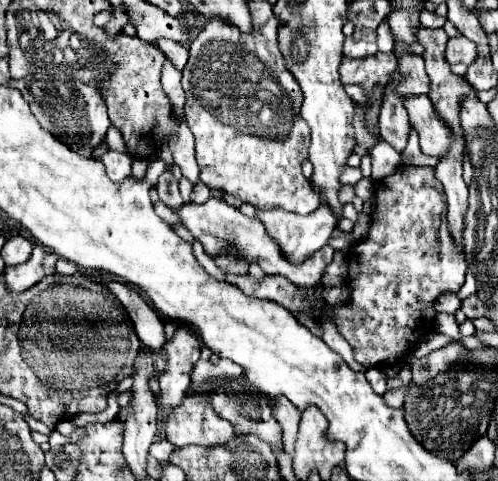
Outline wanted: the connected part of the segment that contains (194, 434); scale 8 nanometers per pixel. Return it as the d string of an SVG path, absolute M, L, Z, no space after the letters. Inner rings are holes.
M189 394L165 422L165 436L175 446L227 444L235 438L231 422L221 418L211 406L209 394Z

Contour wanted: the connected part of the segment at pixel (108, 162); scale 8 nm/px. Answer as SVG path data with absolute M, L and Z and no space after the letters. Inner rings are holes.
M109 150L101 156L103 164L107 166L107 176L113 180L113 182L119 182L127 176L131 176L131 162L133 158L123 154L123 152L115 152L115 150Z

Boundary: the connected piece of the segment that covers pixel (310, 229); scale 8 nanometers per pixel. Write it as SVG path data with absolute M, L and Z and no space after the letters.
M321 204L315 212L311 212L307 216L299 216L295 212L275 208L275 210L259 210L257 218L265 224L267 234L279 244L285 260L289 260L291 264L301 264L303 260L307 260L307 256L311 256L313 252L323 248L327 244L327 240L331 238L331 232L337 226L335 216L331 214L331 210L325 204Z

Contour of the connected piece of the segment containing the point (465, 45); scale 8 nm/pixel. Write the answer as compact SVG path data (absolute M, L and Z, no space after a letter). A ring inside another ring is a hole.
M463 36L457 38L449 38L447 42L447 50L445 50L445 60L447 64L471 64L475 60L477 52L475 52L475 44L469 42Z

